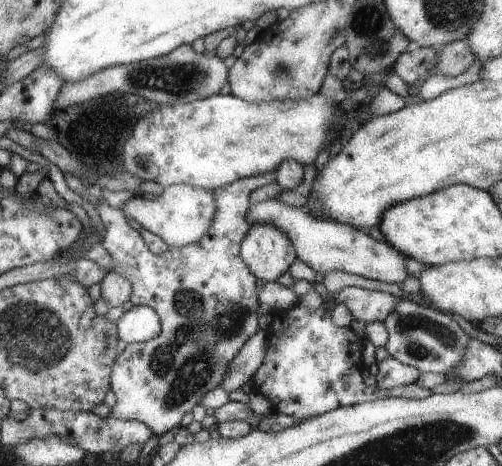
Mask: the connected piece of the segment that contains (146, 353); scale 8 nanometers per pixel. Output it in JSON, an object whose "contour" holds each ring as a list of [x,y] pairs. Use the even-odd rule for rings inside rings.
{"contour":[[[274,172],[249,176],[211,190],[214,196],[214,216],[208,230],[194,242],[182,248],[169,246],[164,252],[153,254],[148,250],[139,233],[130,228],[121,208],[109,206],[101,198],[93,200],[103,224],[104,236],[101,246],[109,253],[112,271],[120,273],[132,284],[129,301],[133,305],[147,305],[158,317],[160,330],[154,338],[123,345],[114,362],[111,374],[112,392],[116,402],[110,407],[107,418],[122,421],[138,421],[148,425],[155,435],[162,435],[179,426],[180,418],[204,396],[204,392],[219,386],[226,378],[227,367],[239,354],[243,344],[259,330],[258,281],[251,269],[239,256],[239,247],[250,225],[247,222],[248,194],[255,188],[274,181]]]}

